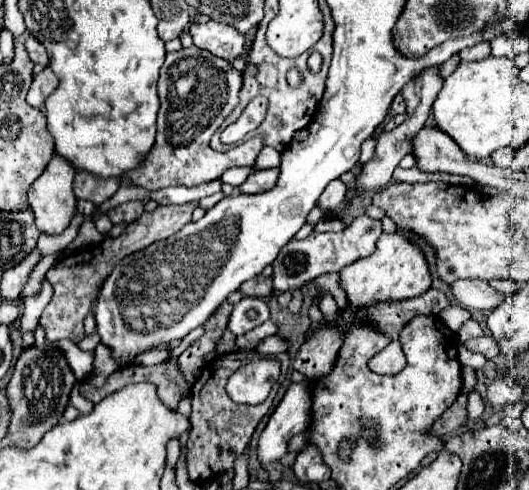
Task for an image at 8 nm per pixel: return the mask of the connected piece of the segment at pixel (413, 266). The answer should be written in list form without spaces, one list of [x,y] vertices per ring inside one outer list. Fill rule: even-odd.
[[[399,231],[389,235],[383,233],[375,245],[373,255],[355,261],[353,265],[347,265],[339,273],[341,289],[347,295],[347,301],[351,307],[367,307],[375,303],[393,303],[417,297],[425,293],[425,289],[431,287],[431,275],[427,261],[419,247],[413,247]]]

